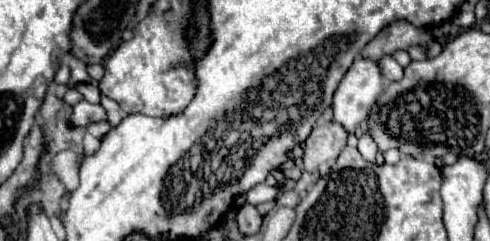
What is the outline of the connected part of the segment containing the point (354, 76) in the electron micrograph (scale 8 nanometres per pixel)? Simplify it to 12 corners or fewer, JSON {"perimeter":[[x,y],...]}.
{"perimeter":[[358,56],[334,92],[334,122],[366,122],[380,92],[378,64]]}

